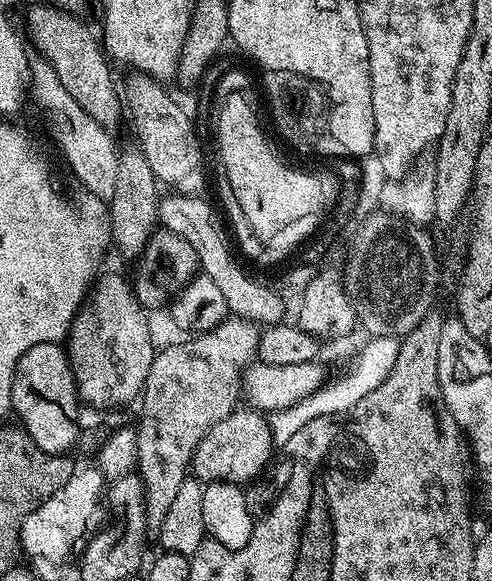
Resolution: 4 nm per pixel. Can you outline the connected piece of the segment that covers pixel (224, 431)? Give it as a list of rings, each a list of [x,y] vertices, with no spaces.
[[[237,407],[230,415],[226,415],[226,419],[214,423],[214,427],[210,427],[210,431],[206,431],[206,435],[200,440],[192,455],[190,473],[195,480],[201,483],[229,481],[244,487],[247,486],[247,481],[254,480],[267,467],[268,460],[272,457],[272,449],[274,450],[272,428],[265,414],[251,407]]]

